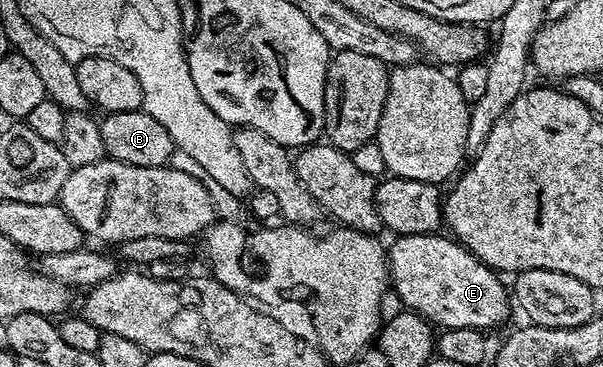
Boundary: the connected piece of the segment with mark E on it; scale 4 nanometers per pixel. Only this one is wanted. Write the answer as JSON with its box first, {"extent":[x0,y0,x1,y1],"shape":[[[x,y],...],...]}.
{"extent":[387,233,511,329],"shape":[[[434,233],[432,235],[399,235],[396,236],[388,244],[387,247],[387,258],[389,260],[389,278],[391,280],[392,290],[397,290],[397,295],[402,299],[404,306],[410,311],[415,311],[417,314],[422,315],[425,319],[429,320],[430,324],[436,325],[438,328],[444,329],[446,327],[454,327],[455,329],[471,329],[472,327],[479,327],[482,329],[490,329],[497,322],[505,319],[509,315],[509,307],[511,311],[511,295],[505,287],[501,284],[502,276],[498,272],[494,271],[493,268],[488,267],[486,263],[482,263],[480,259],[477,259],[472,255],[466,247],[462,247],[456,239],[452,237],[446,237],[444,239],[441,233]]]}

